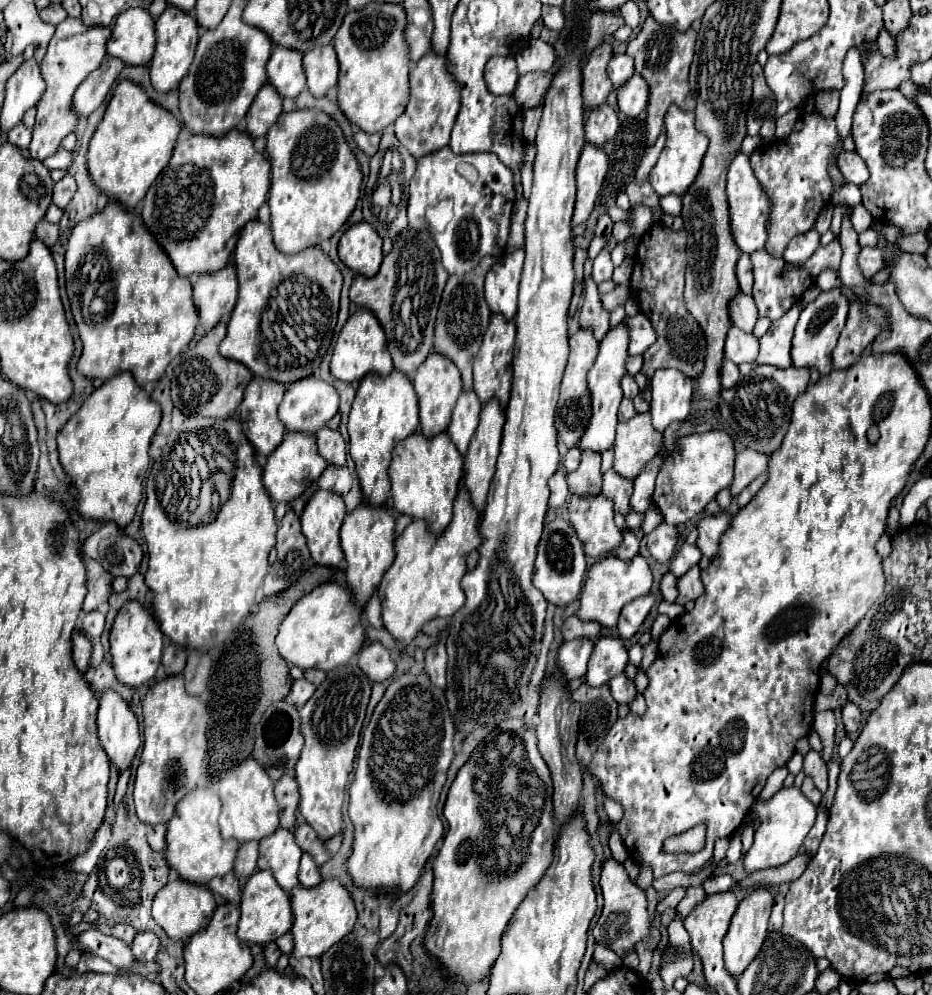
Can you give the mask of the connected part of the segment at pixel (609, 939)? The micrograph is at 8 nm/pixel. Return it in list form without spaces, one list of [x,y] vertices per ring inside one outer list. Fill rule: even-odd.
[[[614,857],[604,861],[604,865],[602,865],[600,887],[602,887],[602,895],[604,895],[604,909],[602,909],[602,915],[596,923],[596,927],[592,929],[592,935],[598,945],[612,949],[618,957],[624,959],[628,953],[636,951],[636,945],[650,933],[648,901],[646,901],[644,891],[634,881],[630,881],[622,863],[618,863]]]

